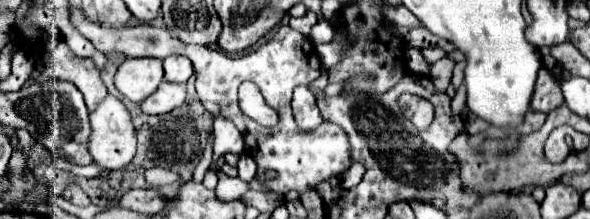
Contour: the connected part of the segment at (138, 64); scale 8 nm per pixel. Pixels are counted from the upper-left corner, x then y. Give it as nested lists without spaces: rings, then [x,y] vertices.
[[[125,59],[115,73],[115,87],[133,103],[147,99],[163,81],[159,59]]]

